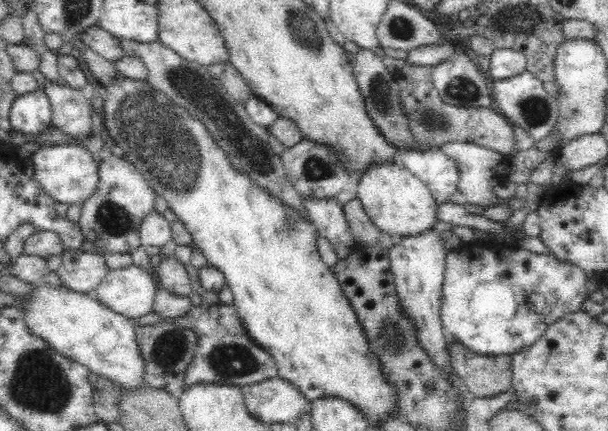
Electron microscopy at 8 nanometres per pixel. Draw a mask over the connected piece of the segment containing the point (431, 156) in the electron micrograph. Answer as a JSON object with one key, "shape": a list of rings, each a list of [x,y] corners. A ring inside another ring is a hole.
{"shape":[[[407,151],[405,169],[415,175],[429,189],[439,205],[450,202],[449,197],[458,191],[459,169],[453,159],[439,151]]]}

